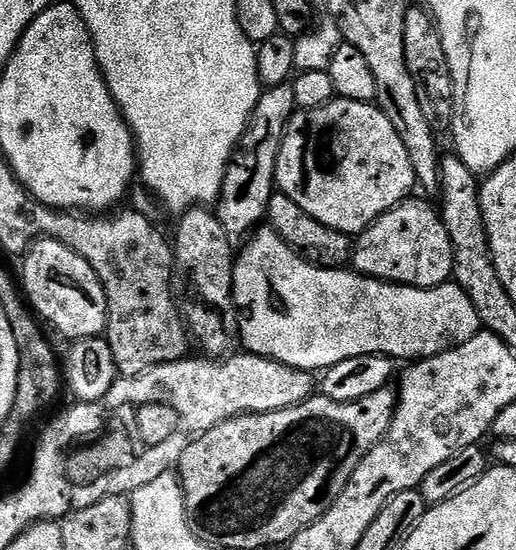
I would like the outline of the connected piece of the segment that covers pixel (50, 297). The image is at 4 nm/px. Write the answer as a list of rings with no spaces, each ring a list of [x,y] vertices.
[[[40,240],[23,257],[22,264],[22,288],[27,303],[45,325],[53,324],[68,342],[94,340],[105,335],[108,326],[106,294],[98,274],[90,270],[86,258],[74,254],[70,246],[62,246],[57,240]]]

